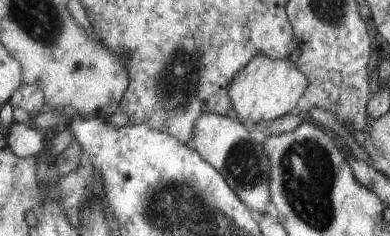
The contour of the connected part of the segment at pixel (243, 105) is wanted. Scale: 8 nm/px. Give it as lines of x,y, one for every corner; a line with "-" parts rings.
257,55
245,69
241,69
233,77
229,85
229,98
232,108
243,123
252,120
256,124
288,115
297,107
308,87
309,80
306,80
304,72
296,68
296,64
289,58
272,59
265,55

